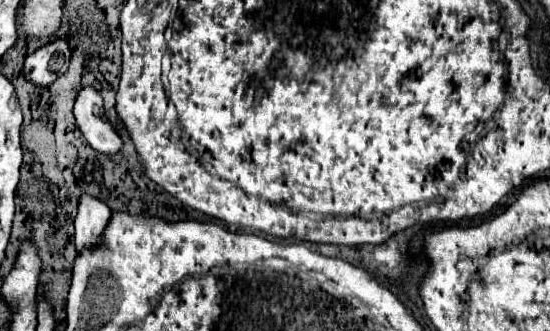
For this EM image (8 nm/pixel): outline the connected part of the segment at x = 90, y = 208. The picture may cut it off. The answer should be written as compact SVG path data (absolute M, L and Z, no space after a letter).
M81 195L77 217L75 217L75 245L77 249L97 245L105 225L109 223L111 209L95 195Z

